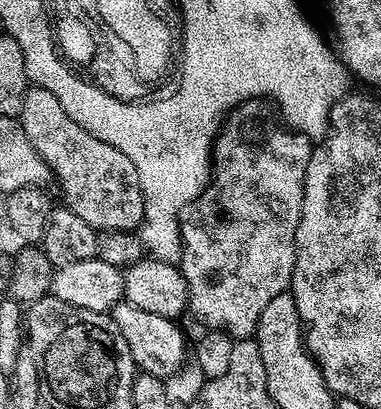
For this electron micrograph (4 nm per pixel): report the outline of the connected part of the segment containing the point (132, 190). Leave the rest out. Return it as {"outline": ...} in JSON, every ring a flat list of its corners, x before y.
{"outline":[[39,86,29,87,18,119,40,157,48,163,53,177,57,181,60,179,60,188,64,191,63,203,70,211,78,214,78,218,84,219,90,227,104,232,136,232,139,229,144,223,144,191,138,182,138,170,134,170,134,162,130,162,122,150,114,150,114,146,82,130,82,126,78,126,78,122,66,114,58,98,50,90]]}

